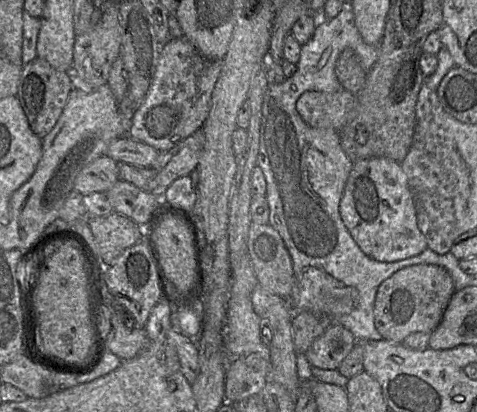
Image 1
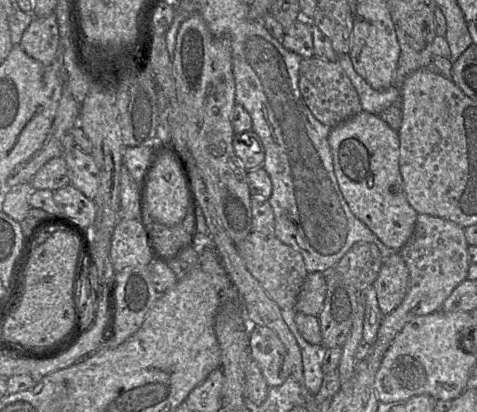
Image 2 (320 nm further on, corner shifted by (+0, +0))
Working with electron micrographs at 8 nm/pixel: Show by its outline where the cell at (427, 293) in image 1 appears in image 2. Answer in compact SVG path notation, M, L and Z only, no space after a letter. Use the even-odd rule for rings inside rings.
M394 253L383 260L373 283L381 313L386 316L404 300L409 283L409 272L400 255Z

